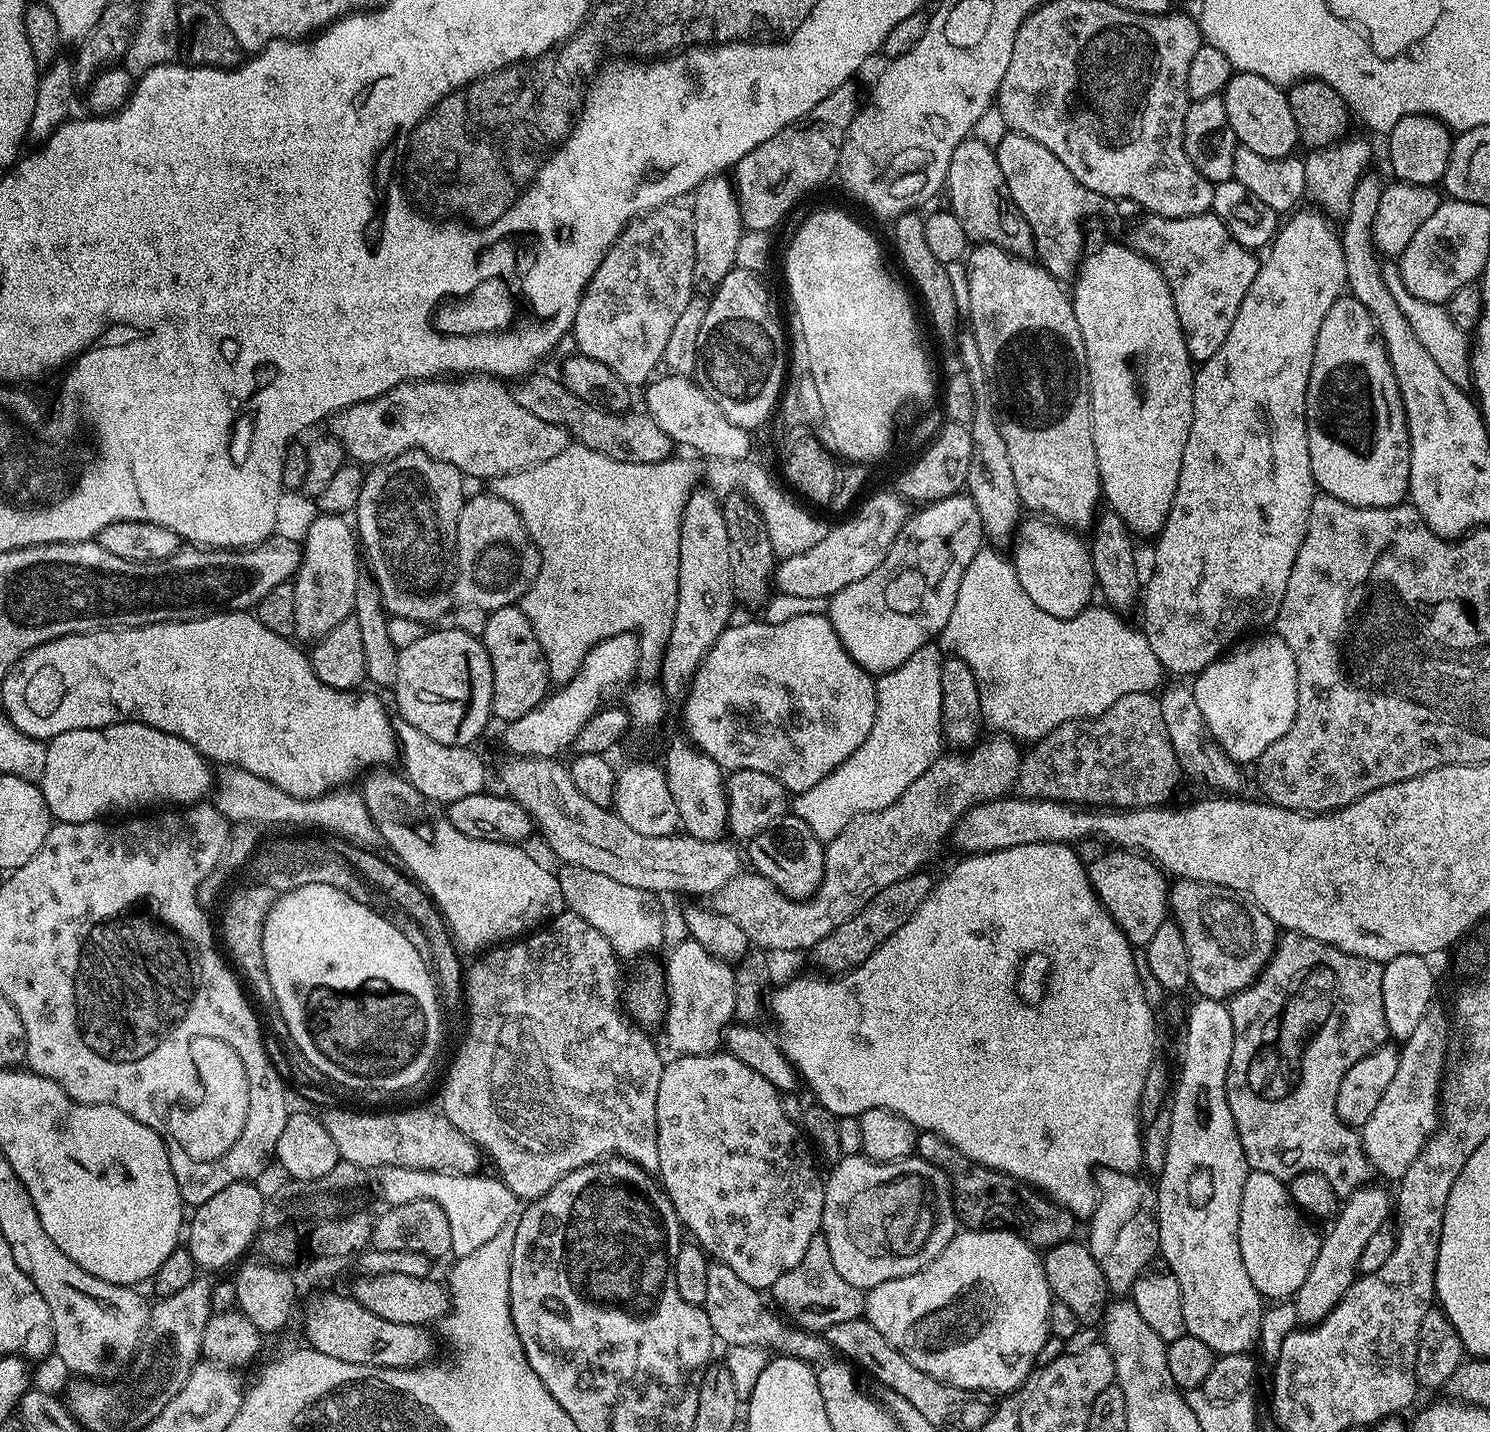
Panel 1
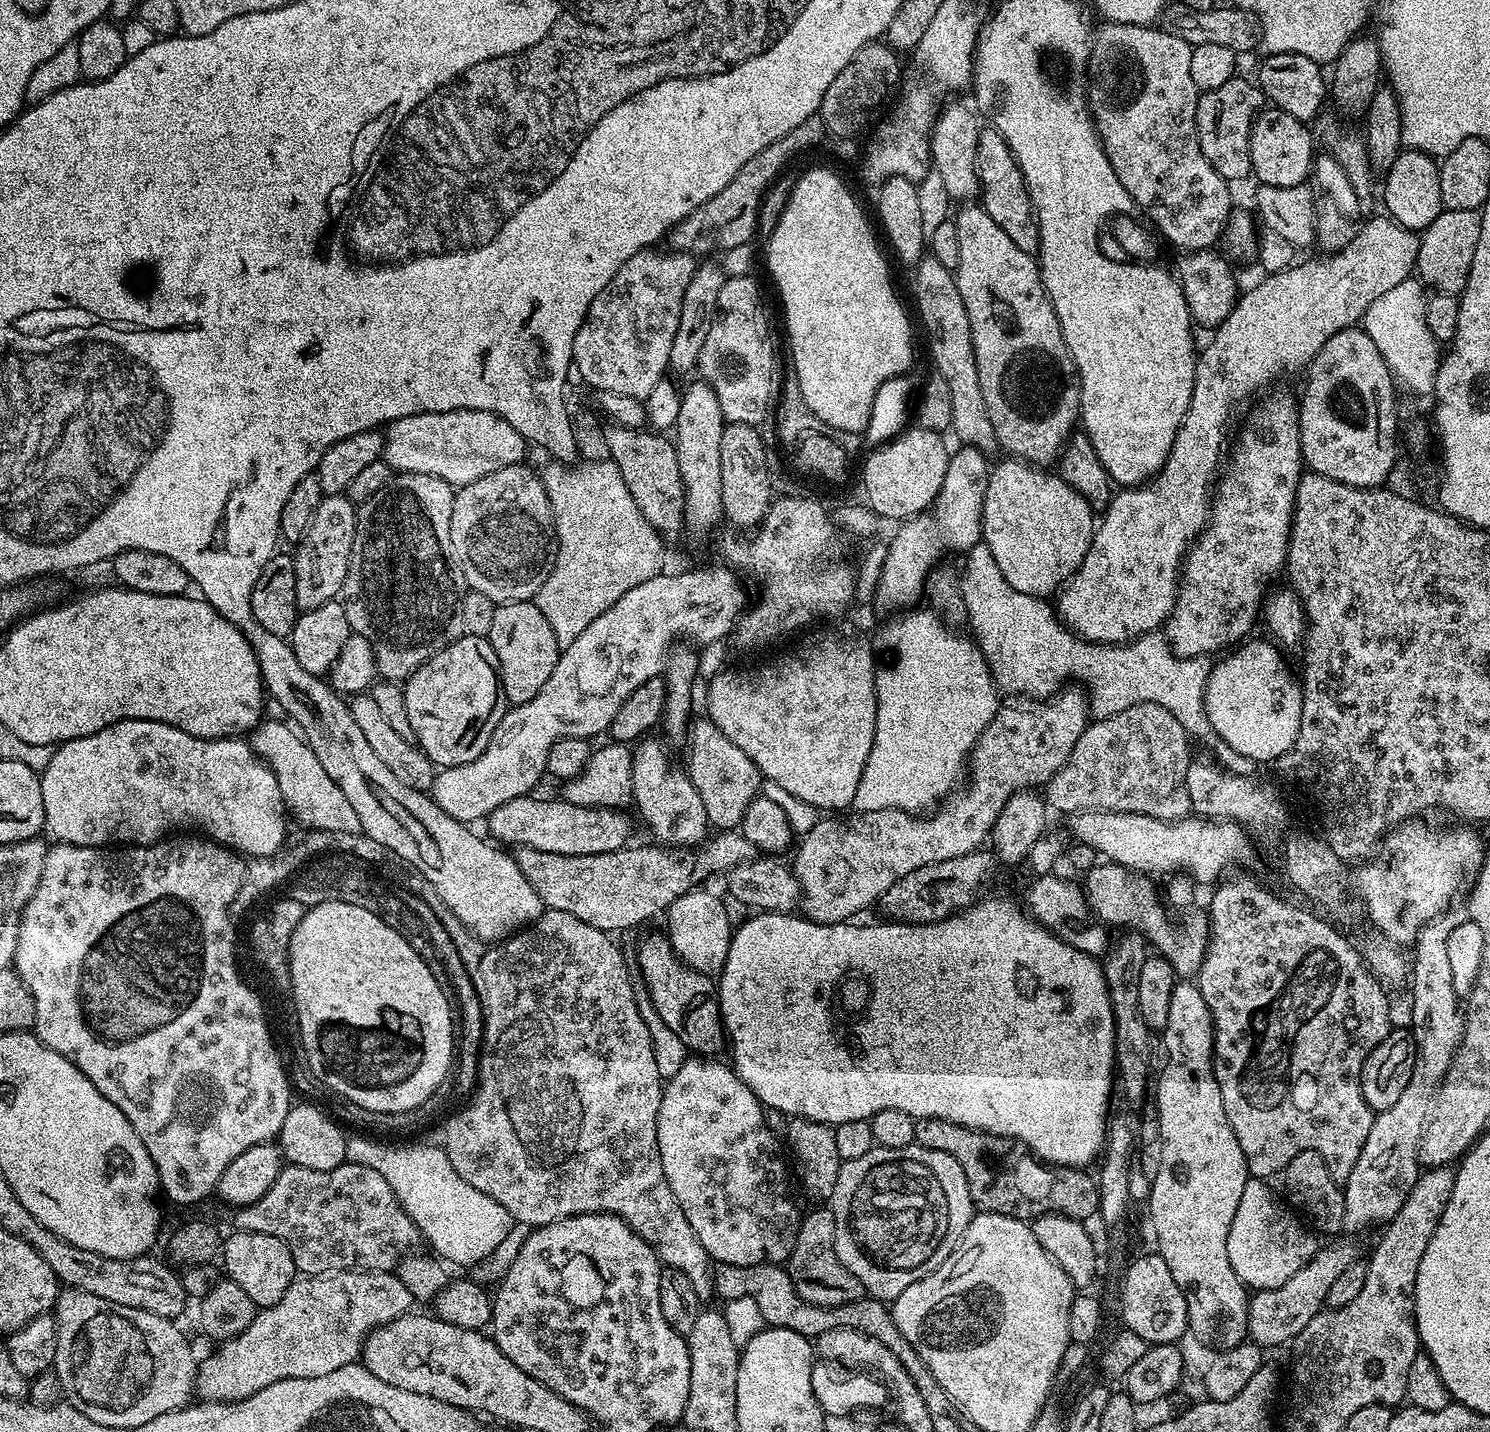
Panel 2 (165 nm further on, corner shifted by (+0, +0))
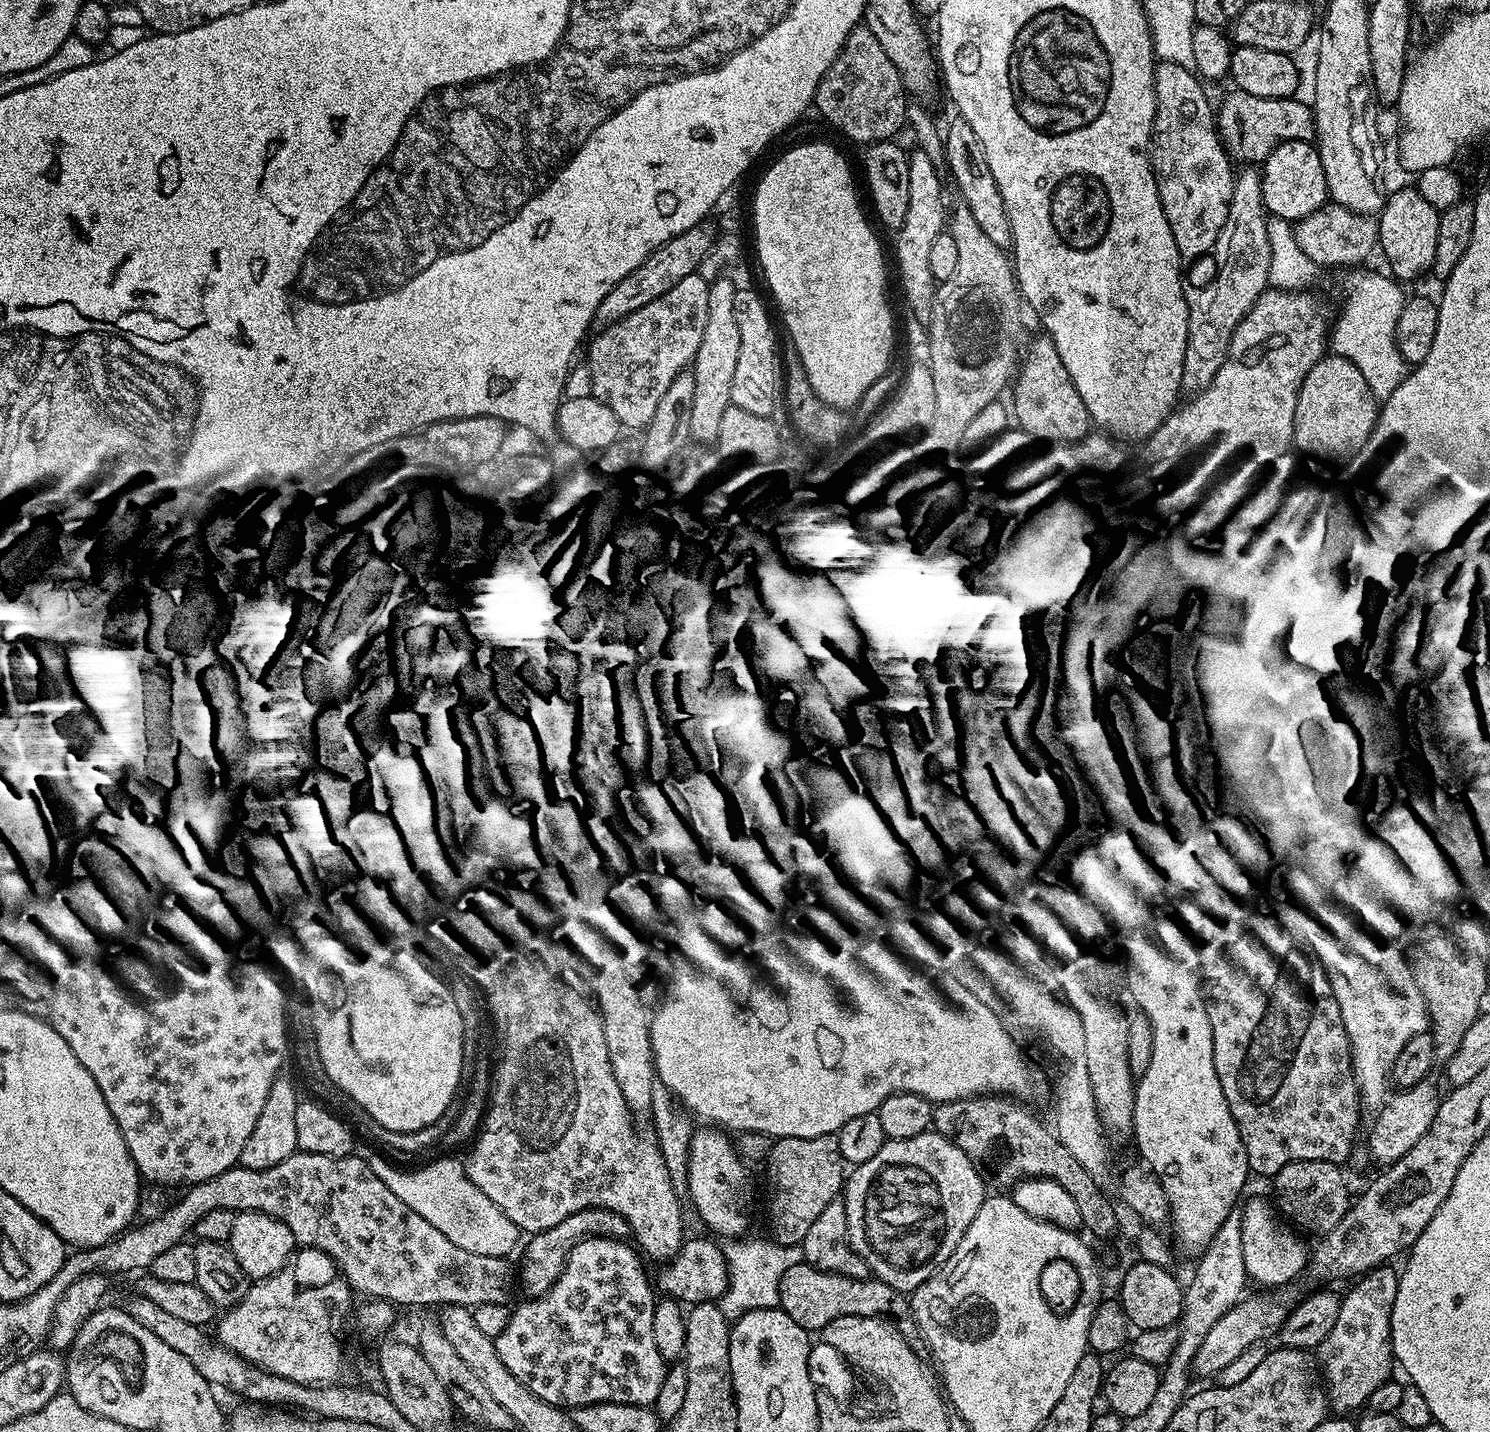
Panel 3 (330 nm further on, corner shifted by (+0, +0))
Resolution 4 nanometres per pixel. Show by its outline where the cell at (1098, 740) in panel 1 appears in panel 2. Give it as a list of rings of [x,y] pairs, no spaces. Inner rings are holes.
[[[1138,702],[1138,706],[1129,706],[1127,710],[1118,710],[1118,714],[1114,714],[1105,720],[1093,719],[1078,738],[1078,742],[1074,742],[1074,750],[1067,762],[1048,779],[1047,784],[1043,785],[1043,799],[1049,809],[1057,808],[1060,812],[1068,812],[1067,814],[1077,812],[1129,812],[1130,814],[1146,814],[1150,818],[1158,818],[1159,820],[1180,820],[1183,816],[1192,812],[1190,790],[1186,790],[1186,770],[1190,763],[1188,743],[1190,743],[1190,737],[1187,730],[1182,726],[1182,722],[1178,722],[1178,718],[1174,718],[1174,714],[1170,714],[1170,710],[1162,710],[1162,706],[1158,706],[1154,702]]]

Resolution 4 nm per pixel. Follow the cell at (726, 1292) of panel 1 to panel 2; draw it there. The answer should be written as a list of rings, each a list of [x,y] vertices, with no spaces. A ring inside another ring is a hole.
[[[547,909],[531,926],[519,931],[515,936],[493,943],[478,962],[472,972],[472,981],[478,990],[478,998],[484,1011],[484,1045],[480,1048],[480,1074],[476,1078],[476,1086],[470,1099],[461,1107],[461,1112],[453,1111],[444,1124],[444,1141],[442,1147],[450,1158],[450,1166],[458,1170],[458,1174],[474,1190],[482,1190],[494,1202],[511,1214],[517,1224],[527,1224],[532,1228],[541,1228],[543,1224],[553,1224],[562,1218],[570,1218],[587,1212],[609,1212],[611,1216],[622,1218],[637,1232],[643,1240],[655,1250],[660,1257],[661,1265],[682,1270],[686,1278],[694,1285],[694,1294],[698,1294],[701,1302],[713,1299],[712,1269],[713,1261],[707,1250],[698,1242],[698,1234],[694,1234],[694,1226],[686,1222],[686,1214],[682,1214],[682,1206],[678,1206],[678,1198],[674,1198],[674,1190],[670,1190],[670,1182],[666,1182],[666,1174],[662,1174],[662,1158],[658,1154],[658,1106],[662,1081],[658,1074],[658,1062],[654,1062],[654,1046],[650,1038],[650,1030],[646,1022],[642,1022],[642,1014],[638,1010],[636,988],[632,984],[632,976],[628,973],[628,964],[615,944],[613,937],[607,932],[590,926],[590,922],[582,922],[582,918],[574,918],[574,914],[566,914],[566,910]]]

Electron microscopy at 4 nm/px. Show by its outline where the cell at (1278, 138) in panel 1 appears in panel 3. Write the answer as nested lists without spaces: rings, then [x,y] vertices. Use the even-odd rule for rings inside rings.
[[[1282,142],[1282,146],[1278,146],[1265,158],[1260,181],[1265,209],[1280,220],[1301,220],[1314,214],[1314,210],[1318,210],[1330,200],[1320,149],[1312,142]]]

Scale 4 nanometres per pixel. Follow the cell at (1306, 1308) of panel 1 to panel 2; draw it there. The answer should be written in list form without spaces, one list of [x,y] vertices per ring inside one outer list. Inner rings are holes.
[[[1445,910],[1439,916],[1435,916],[1416,935],[1414,951],[1410,956],[1410,984],[1412,980],[1412,1024],[1410,1031],[1416,1043],[1416,1061],[1414,1062],[1414,1074],[1402,1090],[1398,1102],[1390,1106],[1390,1110],[1382,1110],[1375,1113],[1370,1126],[1370,1135],[1366,1138],[1366,1146],[1362,1146],[1362,1154],[1358,1154],[1358,1162],[1354,1162],[1354,1170],[1350,1170],[1350,1178],[1342,1185],[1344,1189],[1344,1215],[1343,1231],[1360,1232],[1371,1224],[1383,1225],[1385,1222],[1394,1219],[1398,1210],[1402,1210],[1402,1202],[1410,1194],[1410,1190],[1416,1184],[1420,1176],[1422,1165],[1416,1158],[1420,1149],[1420,1140],[1424,1136],[1424,1126],[1432,1114],[1436,1103],[1436,1091],[1444,1080],[1444,1075],[1450,1070],[1452,1059],[1456,1056],[1456,1049],[1464,1036],[1464,1014],[1462,1004],[1456,1001],[1456,984],[1452,981],[1452,952],[1448,949],[1448,943],[1456,932],[1460,923],[1465,923],[1466,916],[1463,911],[1452,912]]]

